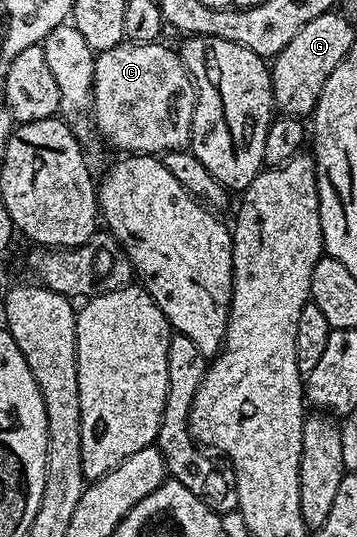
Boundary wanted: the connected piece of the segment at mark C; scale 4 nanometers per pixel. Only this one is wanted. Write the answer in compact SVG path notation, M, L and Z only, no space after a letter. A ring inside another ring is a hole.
M124 41L115 48L109 48L100 52L93 61L93 117L97 128L98 136L102 140L106 139L113 147L118 147L121 153L140 153L143 155L160 156L167 151L186 150L192 139L190 137L191 125L193 124L193 113L196 101L196 88L193 86L193 80L189 77L189 70L185 67L185 62L181 59L176 50L164 47L164 42L156 43L131 43Z

